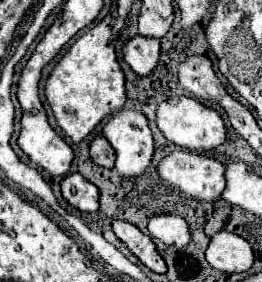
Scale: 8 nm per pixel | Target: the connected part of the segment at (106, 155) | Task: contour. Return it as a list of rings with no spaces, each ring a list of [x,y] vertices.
[[[103,135],[91,141],[91,159],[105,169],[111,169],[115,165],[115,153],[111,149],[111,143]]]

